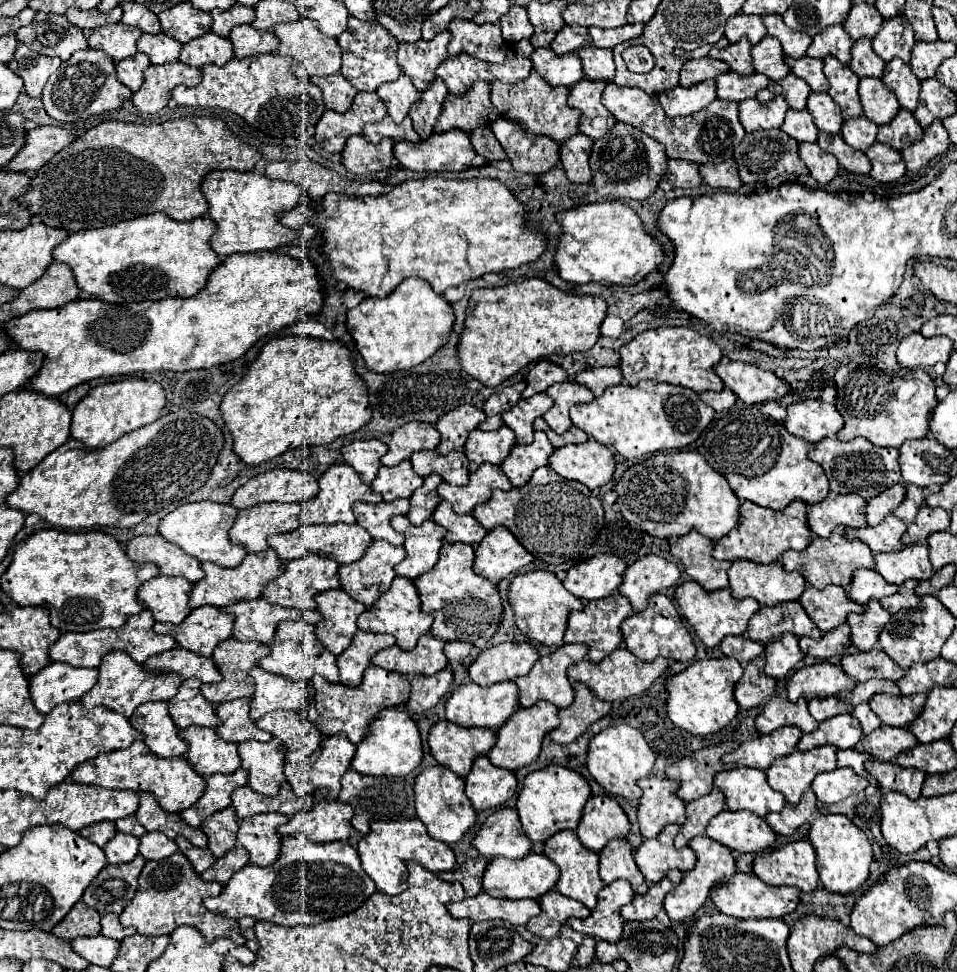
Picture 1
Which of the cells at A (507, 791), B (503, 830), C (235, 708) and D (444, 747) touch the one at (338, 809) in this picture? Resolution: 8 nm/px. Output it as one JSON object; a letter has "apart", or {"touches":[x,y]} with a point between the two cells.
{"A":"apart","B":"apart","C":"apart","D":"apart"}

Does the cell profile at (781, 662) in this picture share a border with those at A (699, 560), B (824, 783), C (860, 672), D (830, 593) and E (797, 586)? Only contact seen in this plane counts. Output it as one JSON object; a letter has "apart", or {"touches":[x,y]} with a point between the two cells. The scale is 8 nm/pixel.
{"A":"apart","B":"apart","C":"apart","D":"apart","E":"apart"}

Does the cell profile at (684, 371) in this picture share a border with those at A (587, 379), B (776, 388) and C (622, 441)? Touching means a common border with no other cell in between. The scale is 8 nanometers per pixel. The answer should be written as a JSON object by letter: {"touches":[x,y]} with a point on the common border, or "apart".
{"A":{"touches":[621,373]},"B":{"touches":[717,374]},"C":{"touches":[664,382]}}

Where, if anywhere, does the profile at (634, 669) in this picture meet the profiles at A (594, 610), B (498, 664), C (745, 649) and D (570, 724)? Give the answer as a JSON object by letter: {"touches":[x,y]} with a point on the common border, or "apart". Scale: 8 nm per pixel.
{"A":{"touches":[605,656]},"B":"apart","C":"apart","D":{"touches":[592,691]}}

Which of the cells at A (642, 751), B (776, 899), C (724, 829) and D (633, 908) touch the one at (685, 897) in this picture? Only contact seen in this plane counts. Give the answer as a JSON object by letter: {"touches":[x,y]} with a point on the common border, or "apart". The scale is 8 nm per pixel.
{"A":"apart","B":{"touches":[721,883]},"C":{"touches":[720,842]},"D":{"touches":[664,897]}}

